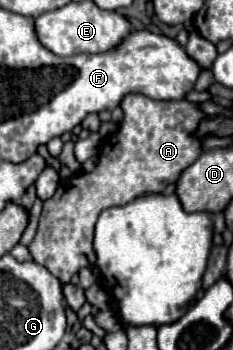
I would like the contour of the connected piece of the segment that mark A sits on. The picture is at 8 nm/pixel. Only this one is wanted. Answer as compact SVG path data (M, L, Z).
M132 93L132 95L124 97L122 109L124 109L124 119L120 123L120 129L114 135L114 139L104 139L96 169L92 173L80 173L68 181L60 181L54 197L44 201L44 205L42 205L38 233L28 249L32 253L32 259L36 263L44 265L56 279L60 279L60 283L68 283L72 279L72 275L78 273L78 269L92 267L92 263L94 263L94 251L92 251L94 225L96 225L98 215L104 209L124 205L146 193L160 193L160 183L164 183L164 185L176 183L180 173L186 167L190 167L200 155L202 139L198 139L194 135L194 131L196 131L200 119L206 117L206 113L202 113L196 103L190 103L186 99L154 101L146 95Z

